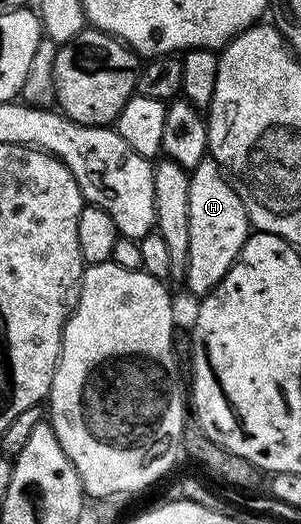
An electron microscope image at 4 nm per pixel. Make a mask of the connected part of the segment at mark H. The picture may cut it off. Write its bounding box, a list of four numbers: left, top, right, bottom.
[186,162,248,294]

